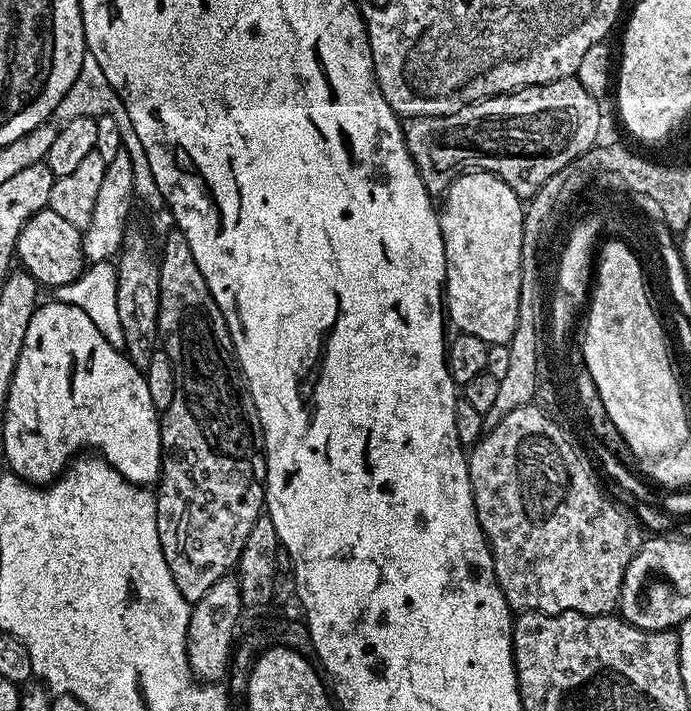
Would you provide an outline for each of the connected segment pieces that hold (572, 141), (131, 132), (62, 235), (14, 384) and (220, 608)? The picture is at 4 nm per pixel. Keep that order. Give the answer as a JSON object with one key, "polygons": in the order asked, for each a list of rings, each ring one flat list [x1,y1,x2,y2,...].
{"polygons":[[[578,79,551,80,548,84,532,84,529,88,518,88,514,92,504,92,501,96,488,96,484,100,474,100,465,103,465,108,457,107,455,110,447,112,444,116,413,116,407,121,404,128,404,141,410,150,410,158,418,170,426,190,430,193,443,194,447,192,449,186,459,176,469,172,491,172,493,176,502,178,502,182,506,182,506,186,510,186,510,190,514,190,517,197,531,198,552,176,560,176,567,164,574,163,576,159,577,163,581,157,593,151,595,144,592,143,600,136,600,104,601,101,597,97,592,96,586,90,586,86,582,86,582,82]],[[87,52,83,56,82,66,79,67,78,76,66,94,63,95,54,113,57,121,63,122,80,117,100,118,102,116,111,116,116,120,120,133,122,149,128,152,132,161,132,180,133,180,133,197,142,202,143,206,152,211,161,212,165,209,165,202,162,198,161,190,154,181,154,174,151,173,150,162,147,161,146,150,143,149,142,142,135,133,134,124,130,122,130,114,126,111,126,106,121,100,121,96,110,86,106,79,106,74,102,71,102,66,98,66,94,56]],[[44,208,30,217,26,226,22,226,22,234,18,234,16,243,15,259,23,271,36,279,37,285,44,287,45,284,49,290,66,286,78,279,86,267,81,229,66,222,66,218,61,218,59,214,54,214,52,208]],[[55,298,49,300,49,304,41,303,37,307,35,314,30,318,30,326,26,326,26,339,22,342,22,354,18,354,18,366,14,366,14,378,10,382,10,390,6,398,6,410,2,413,4,456,8,459,9,466,12,467,9,469,21,480,27,480,28,483,37,486,47,486,59,477,62,466,71,464,73,459,81,455,87,449,84,447,89,444,92,447,89,449,93,453,103,456,104,461,111,468,122,473,131,484,137,486,155,485,160,479,160,416,154,402,150,402,150,389,146,386,143,371,135,368,121,349,116,348,110,342,106,342,106,338,102,338,98,326,94,326,94,322,90,322,90,317,82,310,78,310,78,306,67,304]],[[225,578,214,582,210,590,200,600,191,605,192,617,188,627,188,664,193,677,204,682,216,682,225,675,230,667,230,657,234,652,232,631,240,620,240,586,235,579]]]}

